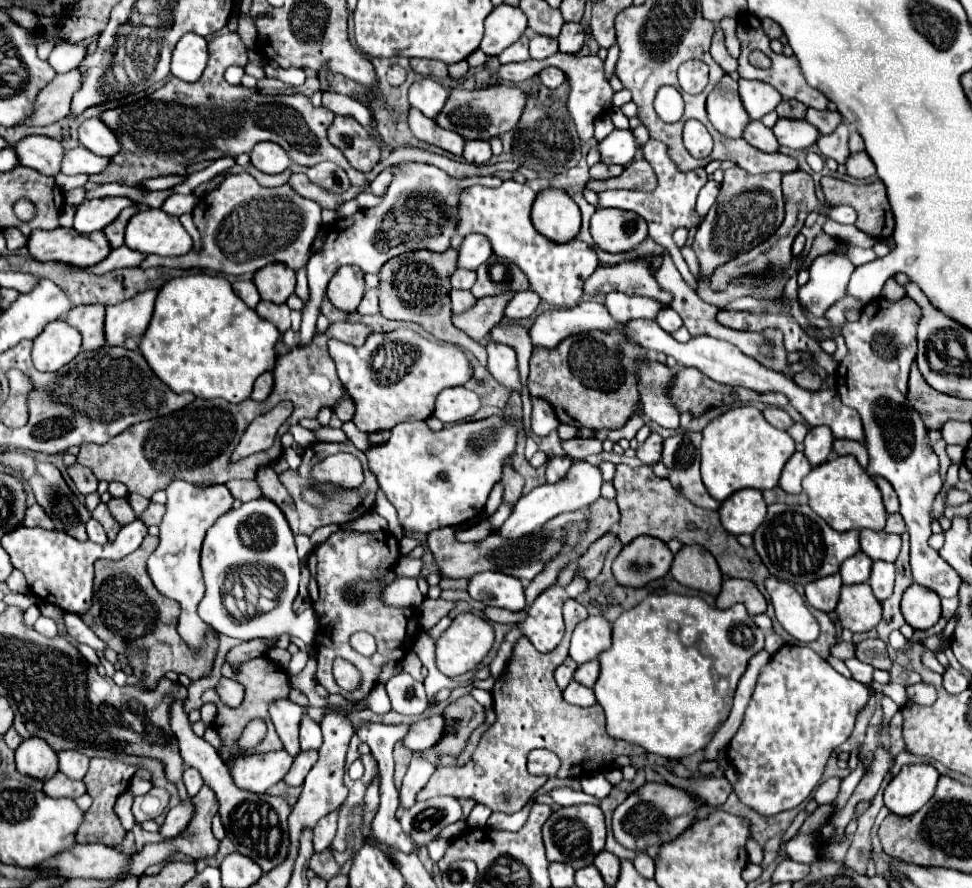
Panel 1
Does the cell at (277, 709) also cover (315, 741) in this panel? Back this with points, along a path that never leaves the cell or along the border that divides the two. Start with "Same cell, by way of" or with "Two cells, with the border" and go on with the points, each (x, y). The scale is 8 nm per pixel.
Two cells, with the border (300, 753), (299, 729), (303, 715), (305, 715)

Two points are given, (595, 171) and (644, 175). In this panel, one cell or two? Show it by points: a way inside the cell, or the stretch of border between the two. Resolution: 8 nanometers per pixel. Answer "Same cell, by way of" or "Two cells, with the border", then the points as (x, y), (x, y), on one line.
Two cells, with the border (591, 179), (600, 181), (609, 180), (610, 178), (617, 178), (624, 171), (624, 167)

